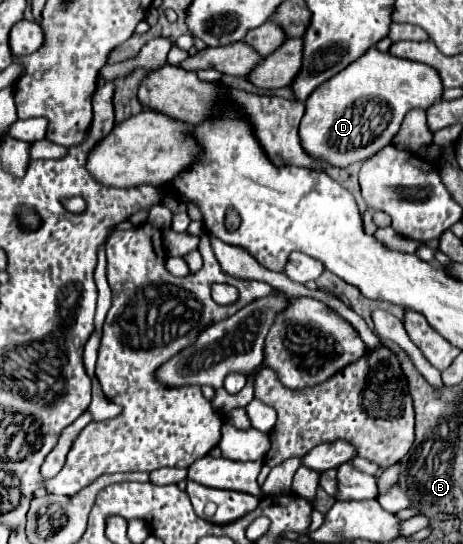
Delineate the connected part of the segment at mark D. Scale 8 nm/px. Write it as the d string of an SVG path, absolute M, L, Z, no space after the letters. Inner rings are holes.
M368 48L366 54L318 86L306 100L300 144L308 156L330 166L344 168L362 162L392 142L408 110L426 110L440 96L442 82L434 68Z

